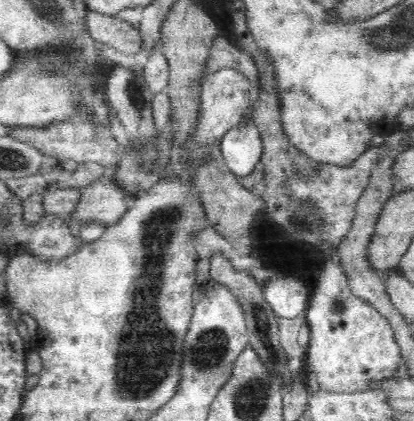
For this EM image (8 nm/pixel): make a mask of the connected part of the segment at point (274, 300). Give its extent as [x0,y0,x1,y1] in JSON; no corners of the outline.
[263,276,310,319]

